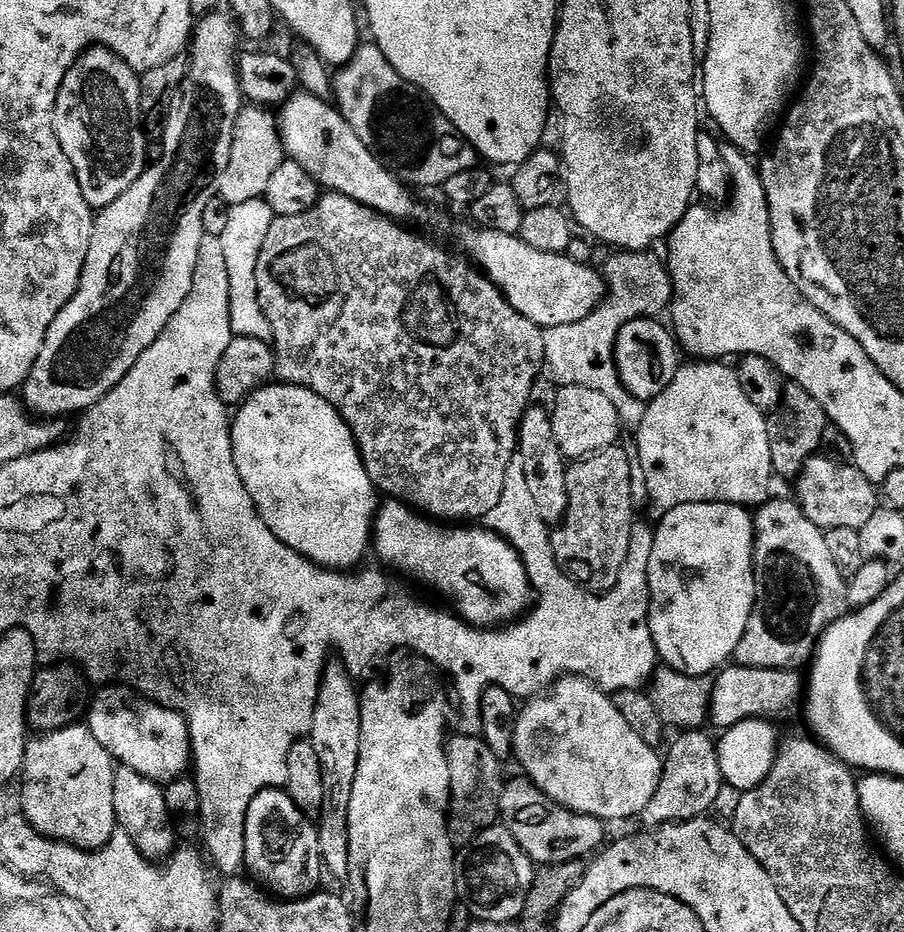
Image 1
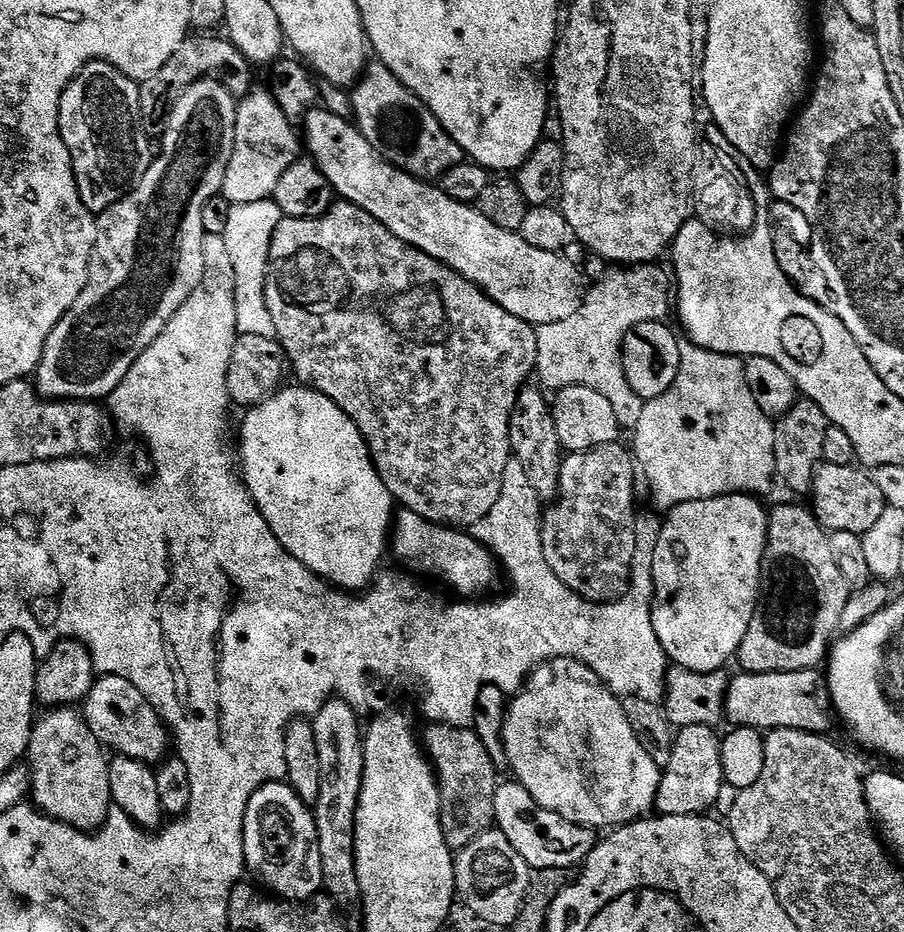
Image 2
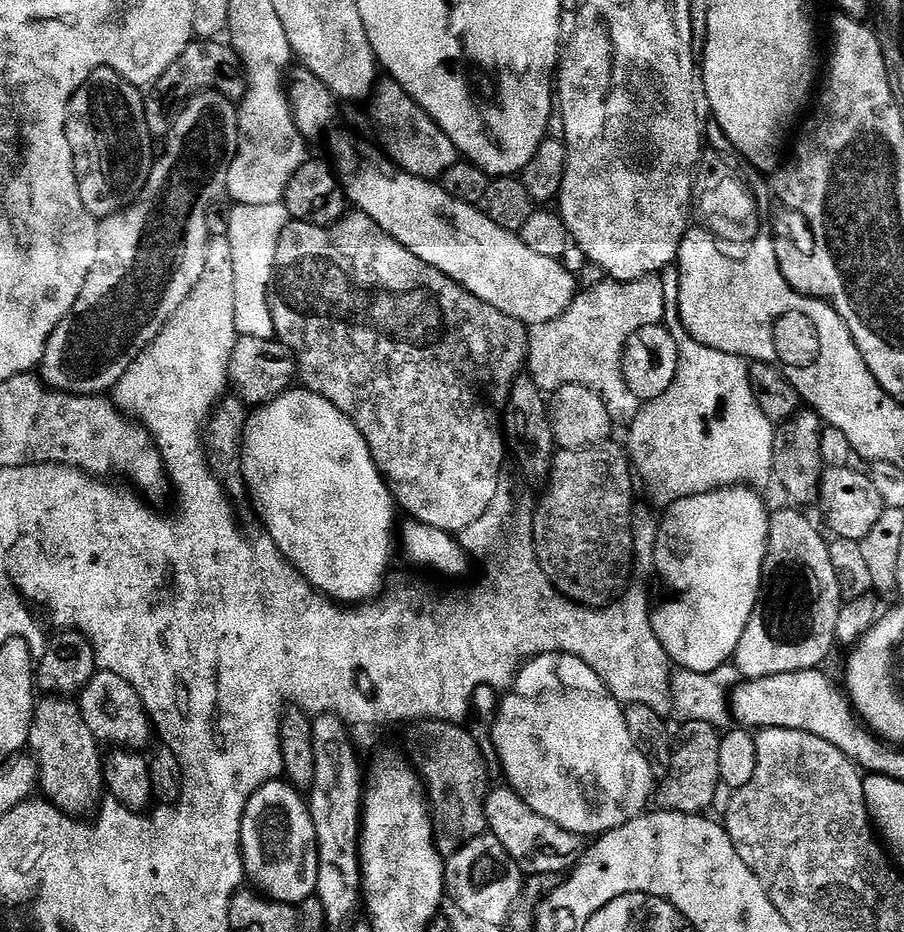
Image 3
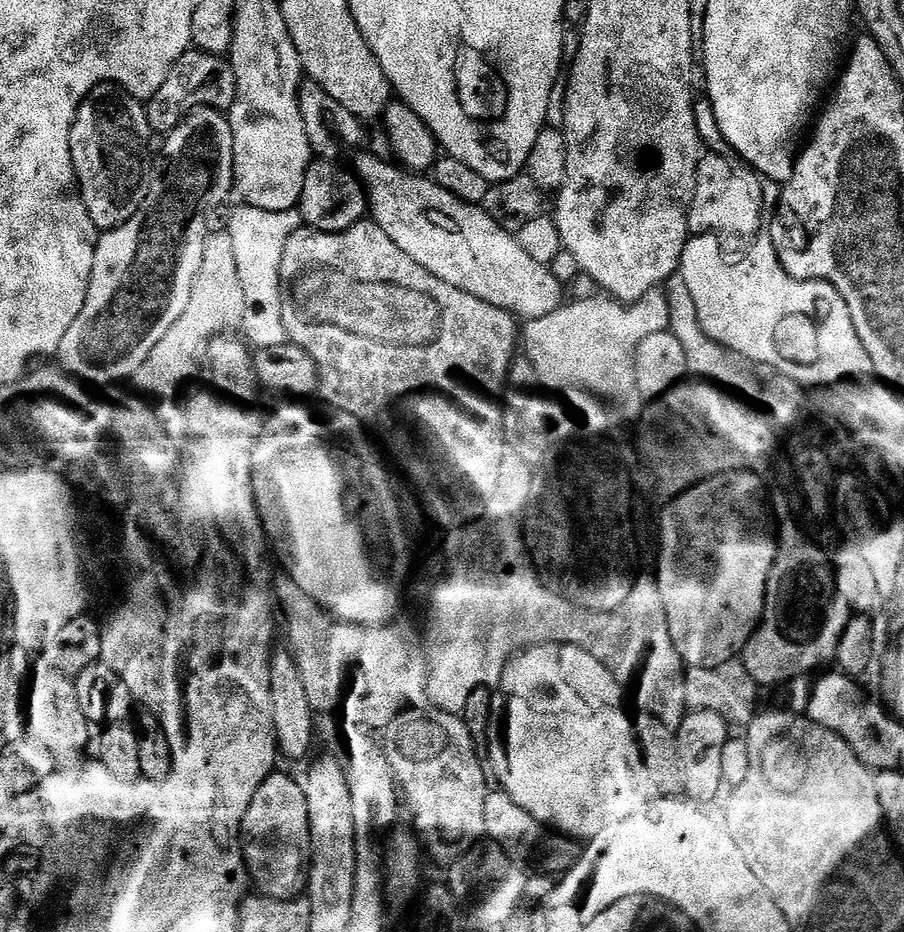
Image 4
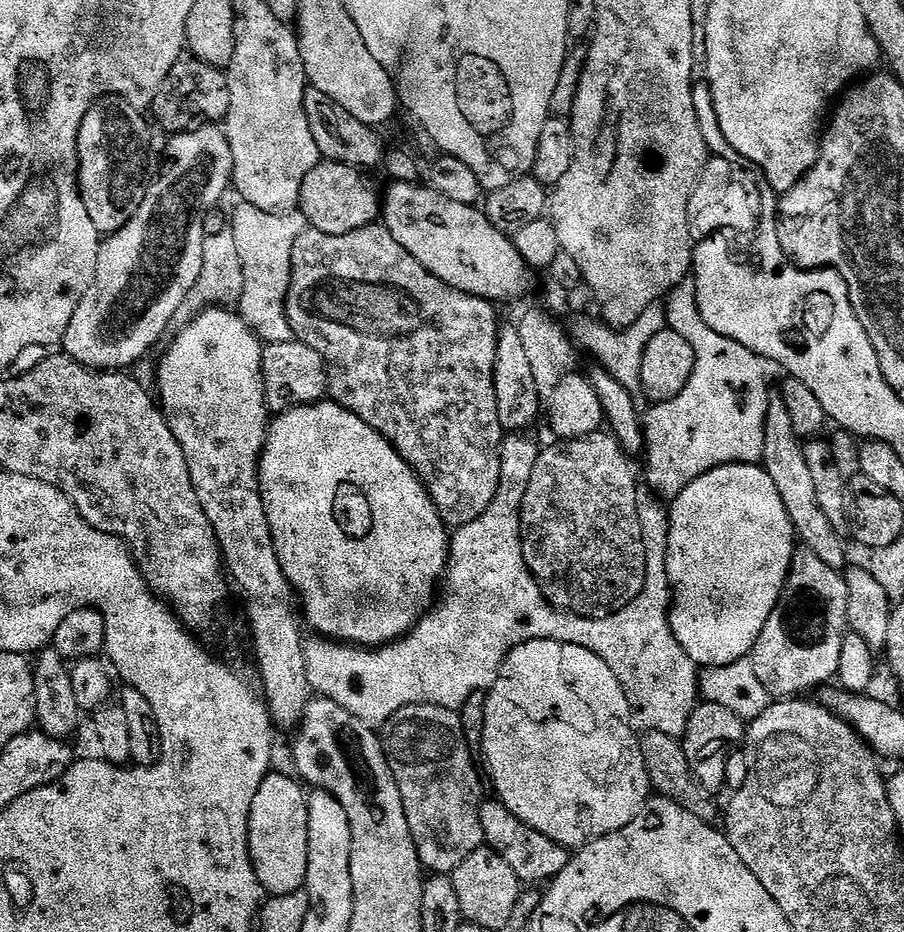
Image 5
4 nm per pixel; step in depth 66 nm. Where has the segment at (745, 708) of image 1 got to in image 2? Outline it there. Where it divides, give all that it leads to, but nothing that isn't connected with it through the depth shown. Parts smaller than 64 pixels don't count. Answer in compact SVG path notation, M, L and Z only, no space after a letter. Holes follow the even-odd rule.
M817 669L797 672L746 672L733 675L728 682L724 700L727 723L736 728L771 730L793 728L796 732L827 733L830 697L826 680Z

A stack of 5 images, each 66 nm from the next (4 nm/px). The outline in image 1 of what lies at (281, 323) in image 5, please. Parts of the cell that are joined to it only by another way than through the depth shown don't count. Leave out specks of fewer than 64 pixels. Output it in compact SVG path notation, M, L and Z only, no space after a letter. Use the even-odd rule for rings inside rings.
M263 198L233 204L227 209L224 229L218 232L222 251L226 258L226 271L230 274L230 326L233 336L258 338L258 342L272 343L270 322L262 314L262 302L258 298L258 254L262 254L262 242L270 234L274 219L270 206Z

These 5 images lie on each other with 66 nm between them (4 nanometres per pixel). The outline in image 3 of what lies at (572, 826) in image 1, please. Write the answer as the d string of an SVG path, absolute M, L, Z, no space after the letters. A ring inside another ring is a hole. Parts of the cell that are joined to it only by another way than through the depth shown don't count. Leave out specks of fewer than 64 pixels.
M496 786L489 791L484 803L487 831L506 846L506 854L514 858L520 866L521 872L528 876L538 874L567 873L576 867L580 857L586 851L585 837L574 834L570 830L562 830L550 818L542 818L534 810L530 810L527 800L523 800L510 786Z

